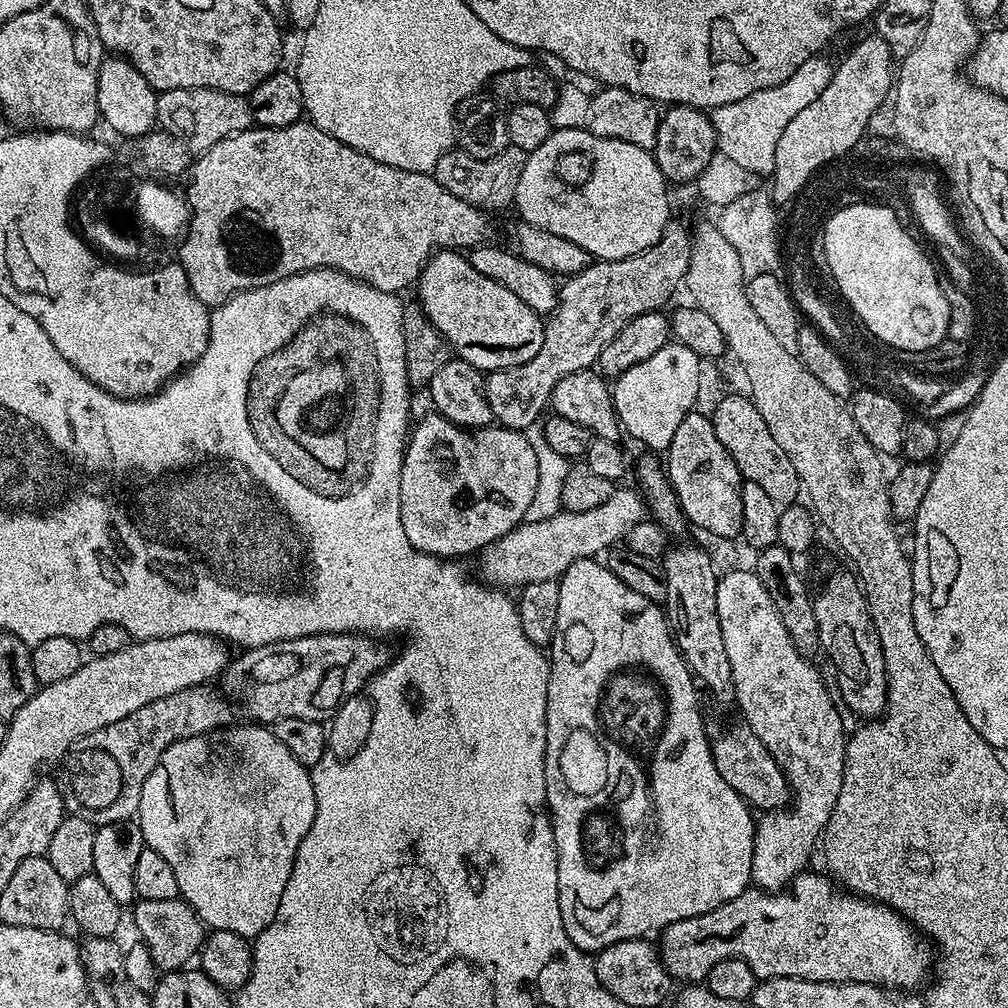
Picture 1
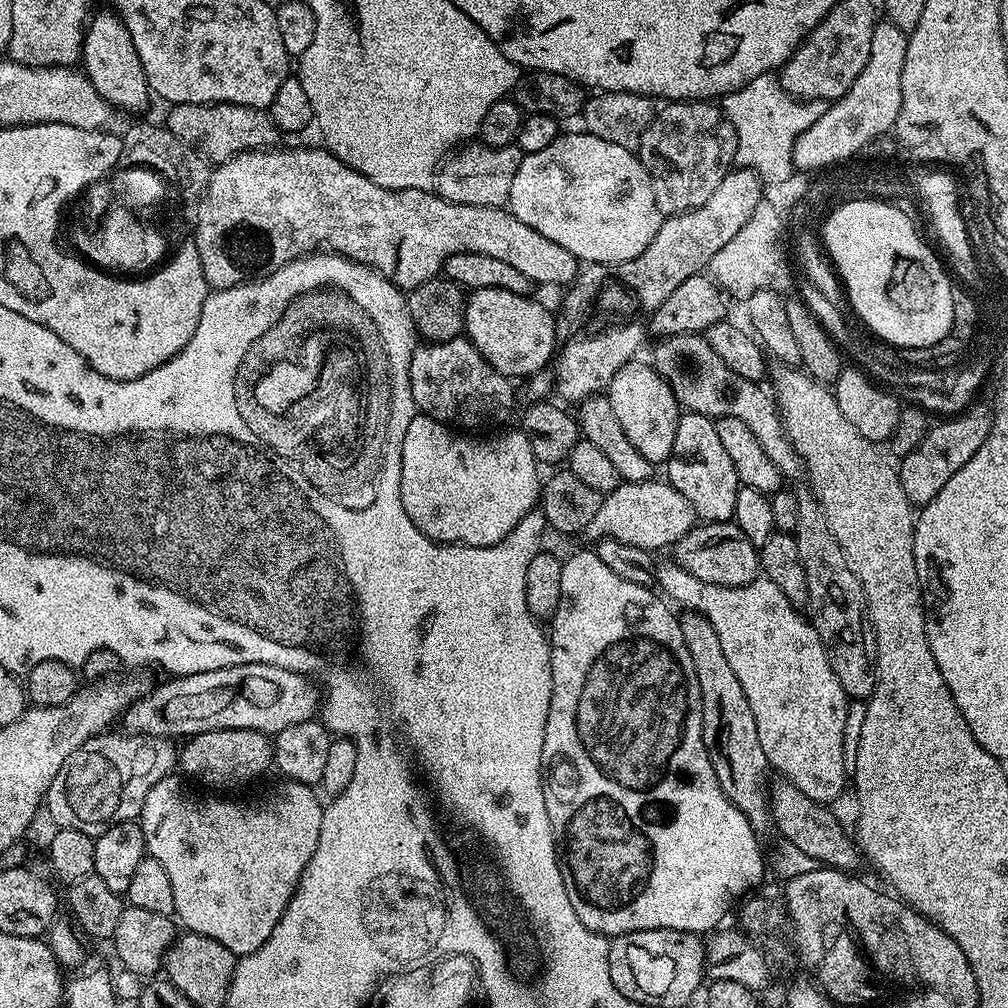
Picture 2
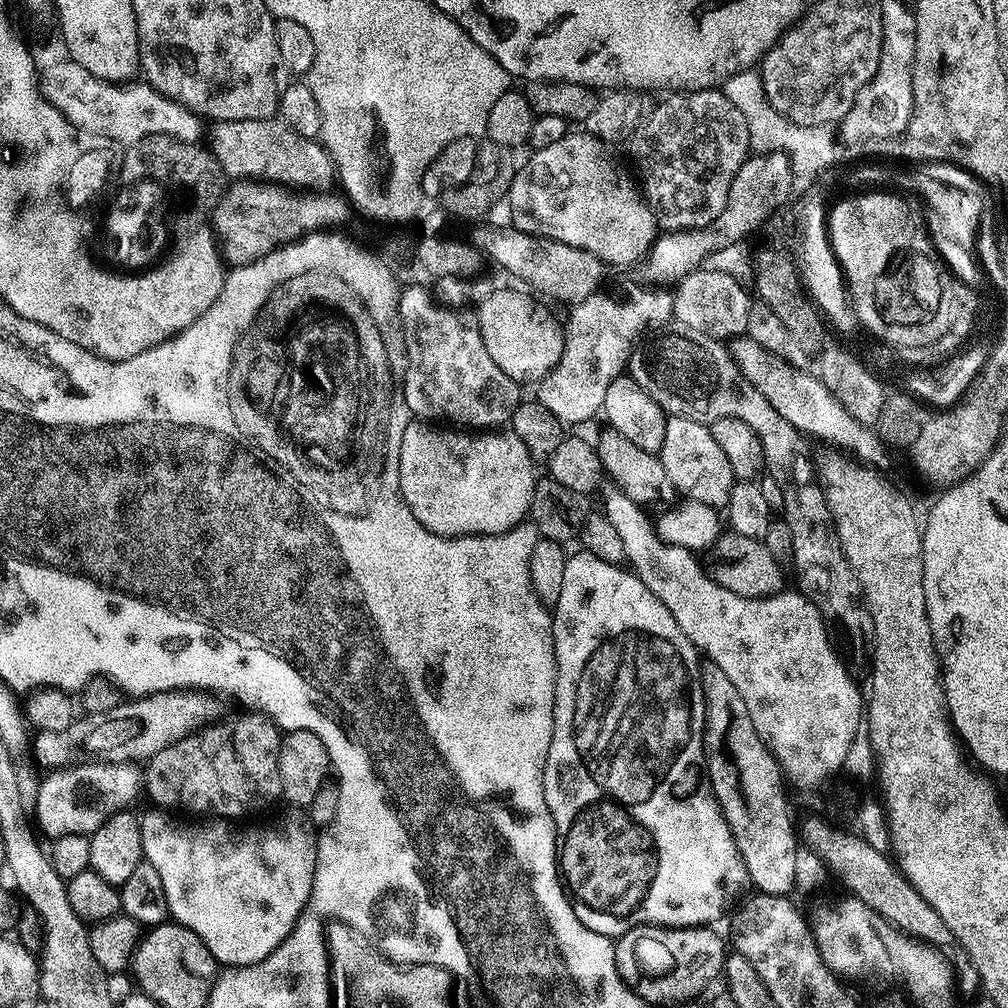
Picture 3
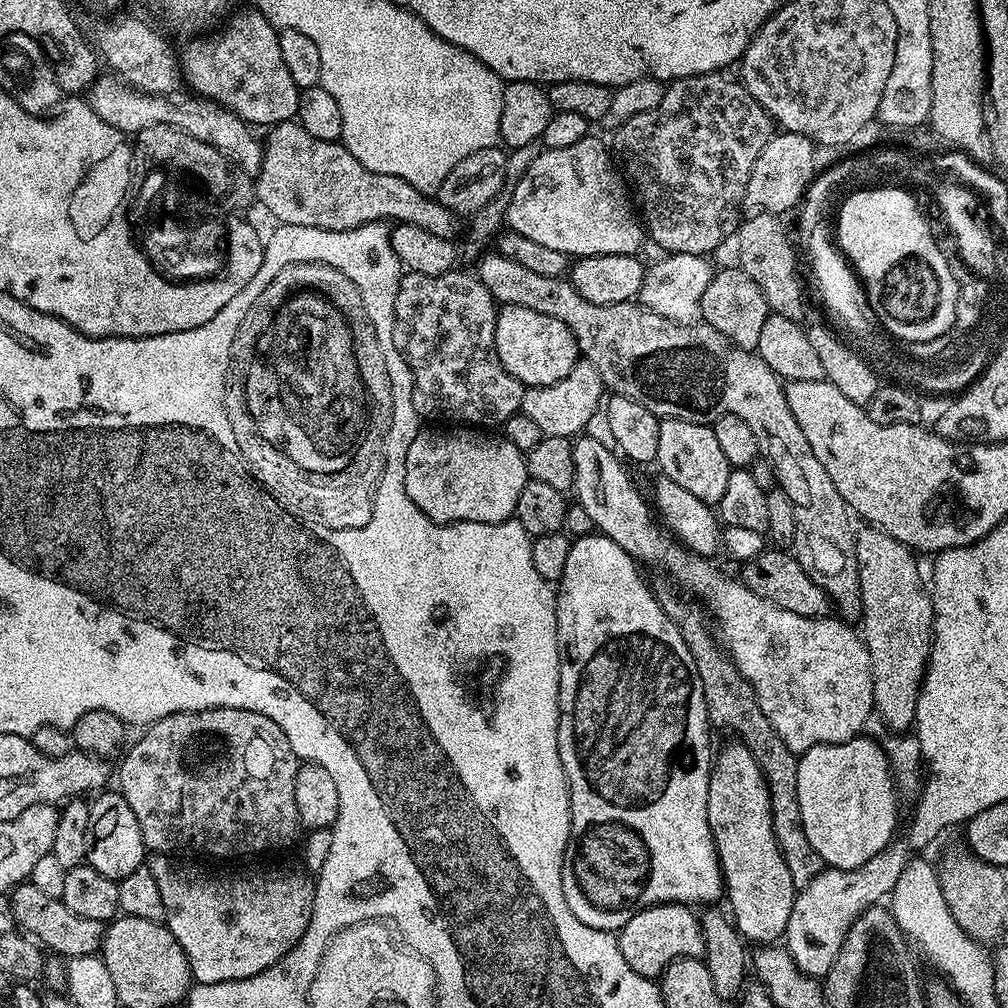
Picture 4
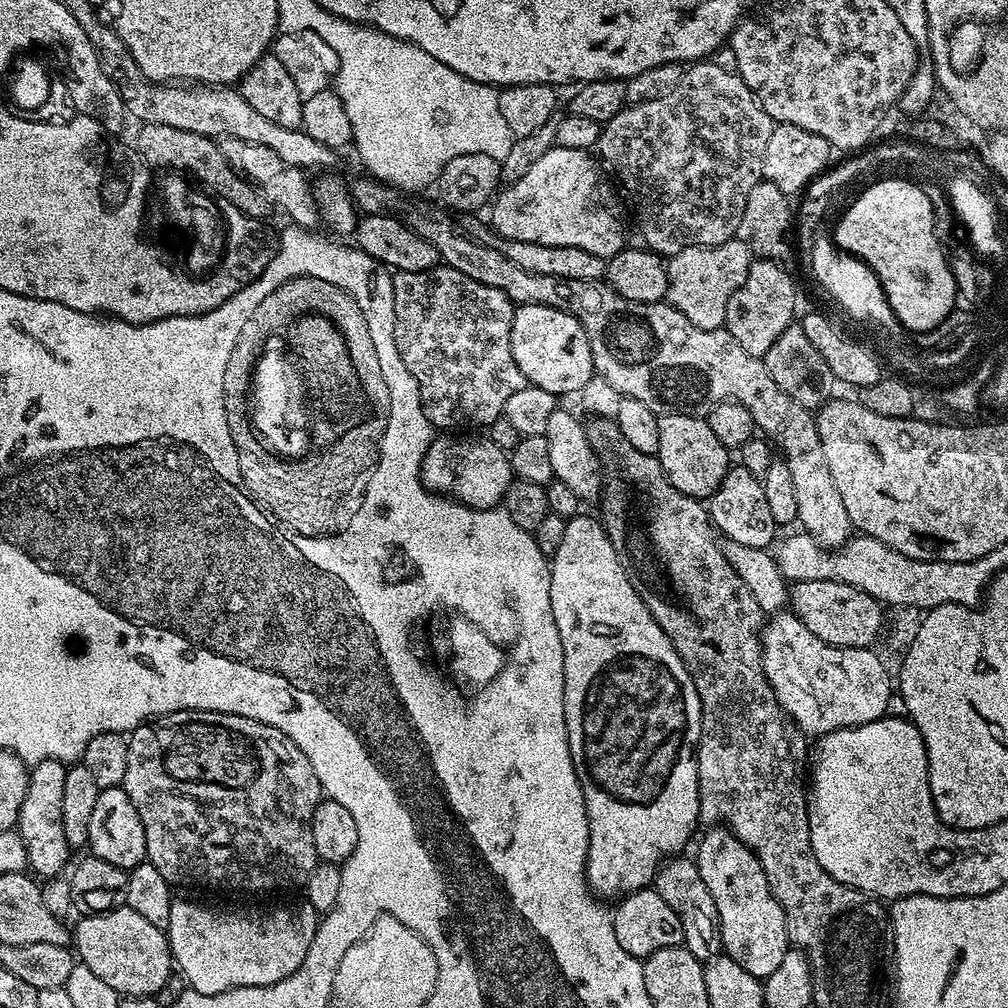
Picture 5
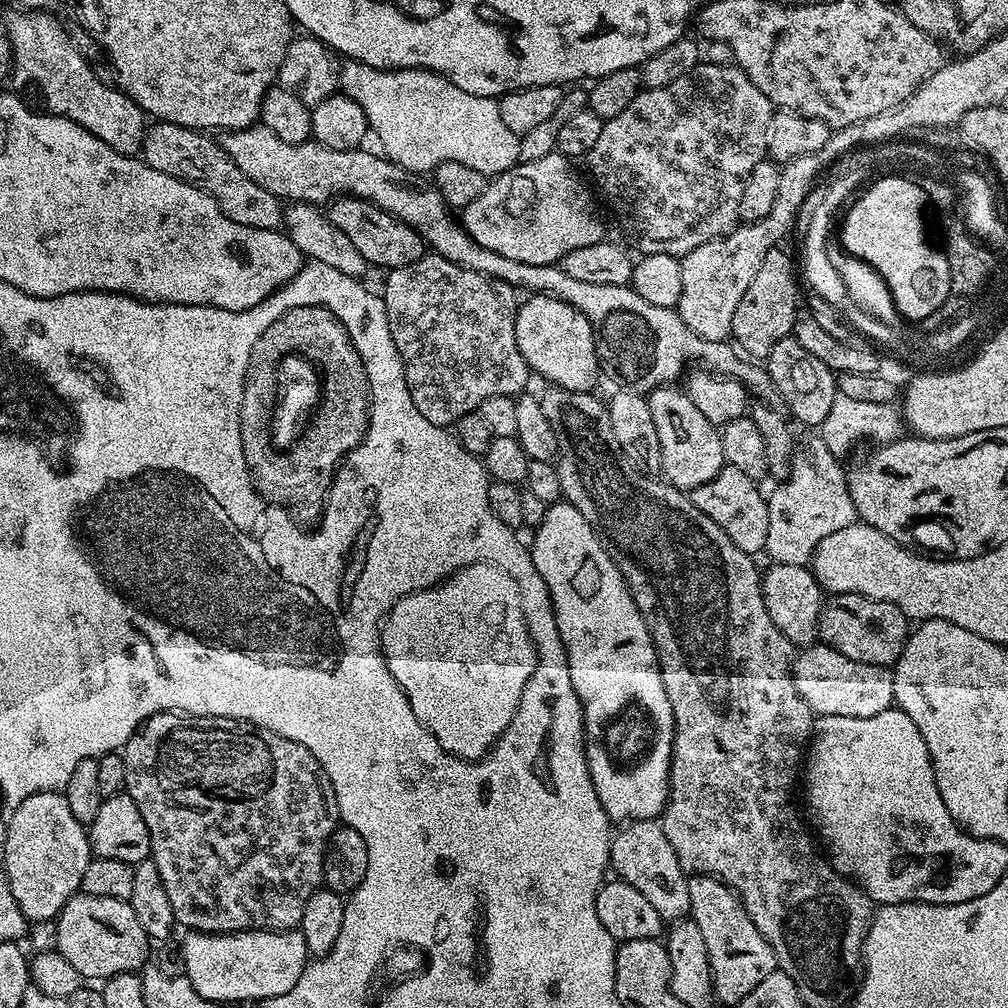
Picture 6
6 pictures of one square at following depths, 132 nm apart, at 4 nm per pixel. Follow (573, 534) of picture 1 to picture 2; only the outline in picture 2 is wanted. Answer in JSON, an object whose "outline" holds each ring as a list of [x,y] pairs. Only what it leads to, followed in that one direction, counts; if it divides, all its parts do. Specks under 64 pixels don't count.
{"outline":[[[653,478],[650,480],[643,480],[642,483],[630,483],[628,481],[625,481],[622,482],[617,488],[615,488],[614,491],[608,493],[608,495],[605,495],[601,499],[601,504],[598,508],[598,513],[594,514],[593,521],[591,521],[590,525],[587,528],[585,528],[585,537],[588,536],[590,538],[589,541],[592,542],[604,539],[626,542],[627,545],[638,546],[639,549],[646,549],[651,552],[656,552],[658,551],[658,548],[662,548],[666,545],[666,547],[675,545],[675,543],[679,541],[682,537],[684,537],[689,532],[689,530],[691,530],[691,528],[695,527],[696,515],[689,502],[686,500],[686,498],[683,498],[680,491],[678,491],[675,487],[669,484],[666,480],[661,480],[661,482],[658,480],[658,478]]]}

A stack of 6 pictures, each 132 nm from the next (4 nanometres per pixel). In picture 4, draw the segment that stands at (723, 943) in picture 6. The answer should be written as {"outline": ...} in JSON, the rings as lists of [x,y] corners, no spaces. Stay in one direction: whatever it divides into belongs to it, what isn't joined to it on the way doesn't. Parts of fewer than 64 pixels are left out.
{"outline":[[[733,742],[715,753],[708,783],[706,814],[720,863],[720,873],[724,876],[726,900],[728,896],[728,904],[732,907],[730,919],[737,932],[745,941],[753,940],[756,946],[768,946],[779,941],[786,930],[786,922],[790,922],[790,910],[796,901],[798,886],[792,880],[790,870],[782,858],[782,850],[778,850],[778,842],[774,838],[768,783],[754,754],[750,754],[745,744]]]}

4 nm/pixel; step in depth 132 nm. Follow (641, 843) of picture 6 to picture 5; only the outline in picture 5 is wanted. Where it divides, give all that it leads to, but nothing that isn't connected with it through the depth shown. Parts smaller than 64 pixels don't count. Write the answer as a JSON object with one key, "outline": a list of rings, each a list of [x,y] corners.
{"outline":[[[680,854],[661,864],[656,871],[654,887],[656,893],[678,914],[678,922],[682,922],[682,934],[684,935],[683,947],[694,954],[701,962],[713,960],[721,955],[720,947],[720,923],[718,922],[718,910],[714,906],[714,898],[710,898],[710,890],[706,890],[706,882],[702,882],[702,874],[698,870],[695,859]]]}

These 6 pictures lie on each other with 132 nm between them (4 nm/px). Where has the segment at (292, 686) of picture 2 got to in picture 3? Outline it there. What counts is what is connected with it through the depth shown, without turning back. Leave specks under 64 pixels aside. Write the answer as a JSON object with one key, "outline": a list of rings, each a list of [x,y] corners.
{"outline":[[[173,690],[156,692],[152,696],[125,699],[118,706],[105,712],[93,712],[78,718],[61,736],[48,734],[37,750],[36,756],[41,765],[60,766],[73,759],[72,751],[77,748],[85,752],[85,757],[109,760],[110,762],[144,762],[163,748],[221,719],[220,704],[215,695],[204,690]]]}

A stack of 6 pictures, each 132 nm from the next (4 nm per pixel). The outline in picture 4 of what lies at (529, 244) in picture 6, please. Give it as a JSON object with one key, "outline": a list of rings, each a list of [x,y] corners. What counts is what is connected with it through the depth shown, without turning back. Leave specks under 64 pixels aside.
{"outline":[[[589,134],[574,146],[566,146],[566,150],[541,151],[540,156],[534,158],[534,166],[530,166],[530,170],[522,174],[518,186],[514,186],[506,224],[511,231],[522,234],[522,238],[530,238],[553,250],[562,250],[562,254],[570,258],[602,254],[635,256],[641,251],[640,243],[646,240],[646,232],[626,187],[625,177],[618,171],[609,145],[607,148],[596,134]]]}

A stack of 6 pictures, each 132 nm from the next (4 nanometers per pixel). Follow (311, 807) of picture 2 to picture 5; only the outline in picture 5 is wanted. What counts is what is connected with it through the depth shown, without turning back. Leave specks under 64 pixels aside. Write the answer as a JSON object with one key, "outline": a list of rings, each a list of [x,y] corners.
{"outline":[[[173,899],[166,935],[175,967],[188,979],[187,987],[198,994],[222,994],[242,986],[270,986],[294,974],[306,958],[310,942],[314,942],[318,923],[314,906],[299,903],[252,917]]]}

